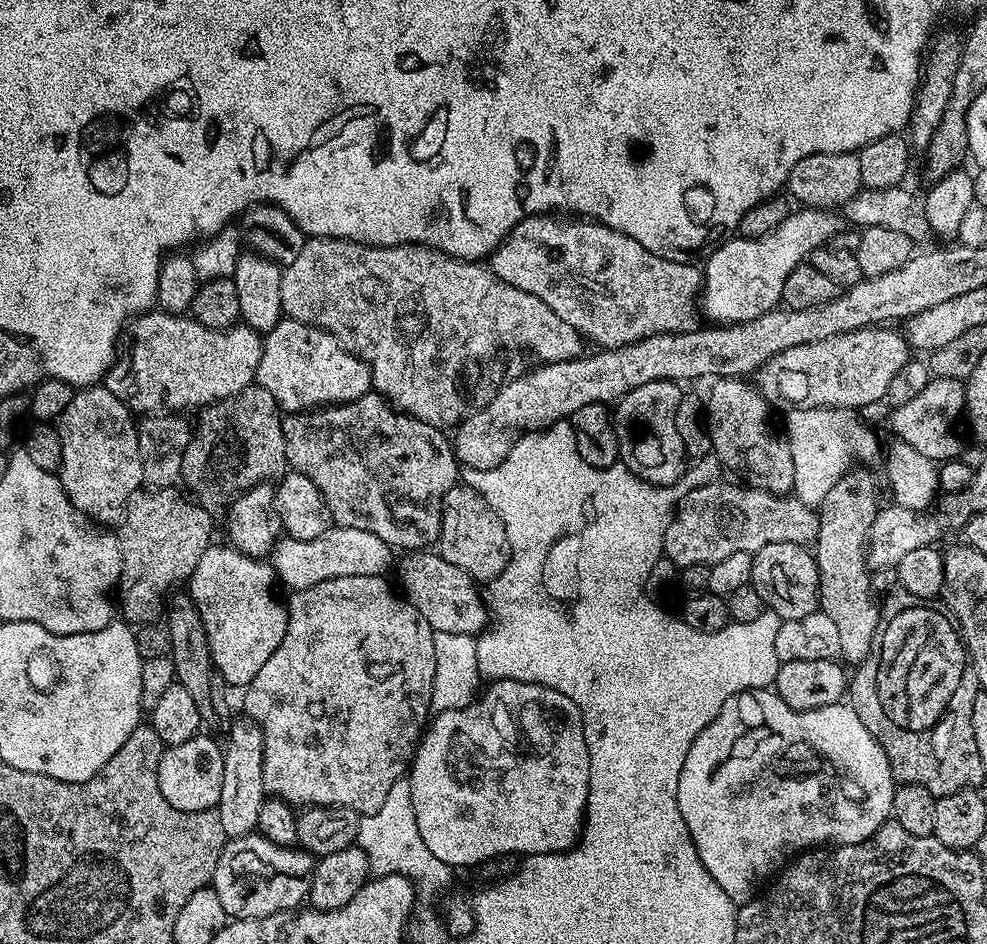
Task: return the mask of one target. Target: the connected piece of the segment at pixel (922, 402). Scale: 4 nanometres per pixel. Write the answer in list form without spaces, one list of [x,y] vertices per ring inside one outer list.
[[[937,376],[929,379],[928,385],[922,390],[922,394],[914,394],[910,402],[902,402],[891,409],[892,412],[892,436],[897,440],[909,443],[926,458],[943,462],[955,460],[961,455],[960,440],[952,433],[952,427],[956,419],[961,419],[965,411],[964,384],[954,378]]]

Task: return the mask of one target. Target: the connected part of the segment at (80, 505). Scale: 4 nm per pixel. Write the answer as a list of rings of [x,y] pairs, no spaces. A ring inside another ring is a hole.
[[[93,386],[73,391],[70,406],[62,410],[58,421],[62,446],[62,462],[58,469],[60,484],[66,490],[72,505],[101,526],[115,525],[123,517],[124,508],[128,505],[130,497],[141,491],[144,484],[140,439],[136,433],[138,424],[132,419],[132,409],[126,407],[118,398],[114,398],[114,394],[110,394],[108,388]]]

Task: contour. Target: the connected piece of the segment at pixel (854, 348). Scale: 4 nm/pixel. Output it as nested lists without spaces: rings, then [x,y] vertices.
[[[873,326],[870,328],[859,328],[853,332],[846,334],[838,334],[826,338],[822,342],[810,342],[802,346],[790,346],[790,350],[782,350],[780,354],[774,354],[774,358],[770,358],[763,366],[756,369],[754,373],[754,387],[767,398],[768,403],[773,406],[779,404],[788,404],[789,409],[793,408],[847,408],[849,410],[861,410],[867,404],[876,404],[881,399],[882,401],[888,395],[888,387],[894,378],[894,374],[898,374],[898,370],[902,370],[902,366],[906,366],[906,362],[910,359],[910,345],[899,331],[891,332],[888,326]]]

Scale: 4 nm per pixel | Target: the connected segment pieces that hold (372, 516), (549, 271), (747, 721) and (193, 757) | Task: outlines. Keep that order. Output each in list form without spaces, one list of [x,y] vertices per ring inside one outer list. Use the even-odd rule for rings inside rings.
[[[373,390],[362,398],[354,402],[345,404],[333,404],[323,408],[313,408],[310,412],[293,412],[285,415],[282,420],[282,434],[284,435],[284,445],[286,446],[286,458],[288,468],[294,472],[306,474],[314,486],[322,494],[326,502],[328,512],[332,516],[332,524],[337,528],[353,528],[354,530],[370,530],[378,534],[387,544],[391,544],[393,549],[400,550],[428,550],[439,541],[440,538],[440,519],[444,513],[444,499],[451,488],[458,484],[458,461],[453,448],[448,440],[443,436],[441,429],[435,424],[427,424],[424,420],[415,420],[412,416],[406,416],[403,412],[392,407],[379,392]]]
[[[560,214],[525,216],[518,222],[518,226],[514,226],[514,230],[510,230],[510,234],[497,246],[490,257],[492,272],[498,278],[502,278],[502,282],[510,282],[510,286],[518,286],[518,290],[526,290],[526,294],[534,294],[534,298],[542,298],[542,302],[546,302],[546,306],[550,306],[550,310],[554,310],[554,314],[558,314],[558,318],[562,318],[562,322],[570,322],[570,326],[574,326],[574,330],[578,330],[585,341],[592,343],[593,340],[596,343],[593,345],[599,346],[601,349],[637,344],[640,340],[657,336],[663,332],[693,332],[698,326],[696,304],[698,308],[698,297],[702,292],[702,272],[697,265],[696,268],[694,265],[695,263],[692,262],[683,264],[667,260],[658,254],[650,254],[650,250],[646,250],[646,246],[642,246],[642,242],[634,242],[634,238],[605,224],[598,224],[595,220],[565,218]]]
[[[751,688],[748,692],[737,691],[730,698],[726,698],[722,710],[718,710],[716,717],[698,734],[698,738],[694,738],[686,754],[682,774],[678,778],[676,797],[678,798],[678,810],[682,814],[682,822],[686,822],[686,830],[690,830],[690,838],[694,842],[702,866],[710,870],[710,878],[714,878],[714,882],[718,882],[718,886],[726,890],[732,903],[739,906],[748,903],[753,896],[757,895],[758,889],[765,881],[775,877],[781,871],[781,865],[785,863],[784,856],[792,858],[805,850],[815,849],[817,846],[860,844],[868,840],[883,824],[889,823],[897,787],[897,781],[892,779],[890,762],[882,746],[878,746],[874,734],[870,734],[870,730],[862,726],[862,718],[858,718],[851,703],[841,702],[822,706],[818,710],[799,712],[786,706],[786,702],[782,702],[782,698],[775,690]]]
[[[197,734],[186,742],[165,747],[164,753],[159,753],[156,761],[156,773],[158,774],[158,786],[162,790],[162,798],[174,806],[174,810],[183,812],[207,812],[215,809],[220,802],[222,794],[222,770],[224,769],[224,754],[219,743],[215,744],[205,734]]]

